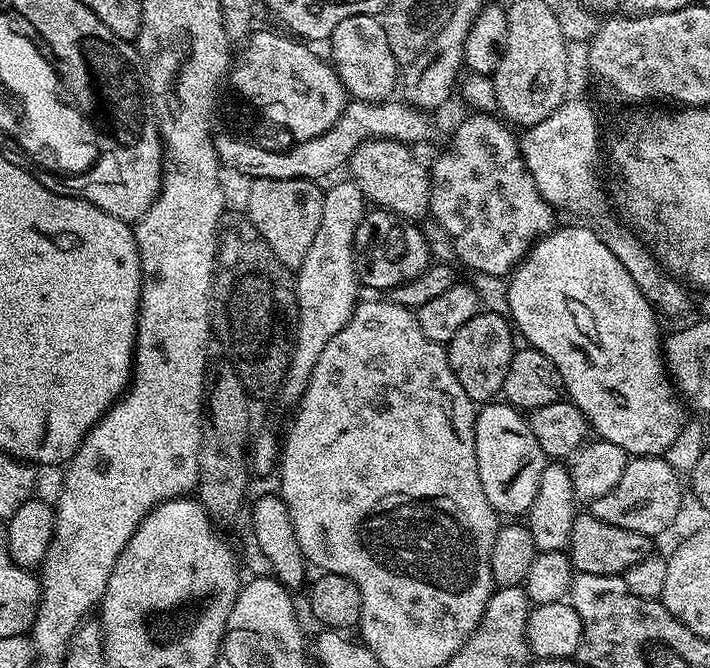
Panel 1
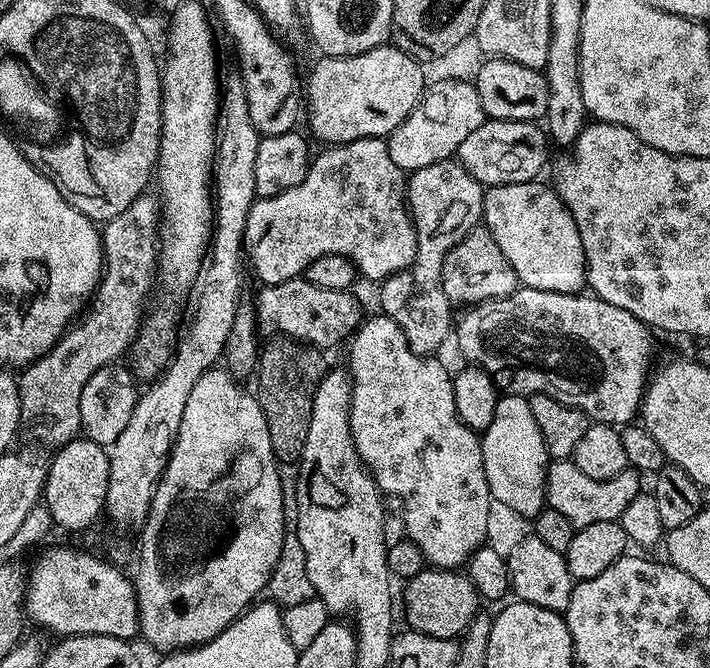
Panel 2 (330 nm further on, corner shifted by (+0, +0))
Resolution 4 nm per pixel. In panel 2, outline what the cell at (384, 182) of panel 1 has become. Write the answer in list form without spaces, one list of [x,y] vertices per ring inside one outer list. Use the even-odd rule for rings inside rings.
[[[456,158],[422,166],[407,177],[406,199],[416,231],[416,257],[411,268],[387,276],[379,281],[378,288],[379,311],[406,334],[406,342],[410,342],[414,354],[432,356],[447,340],[449,343],[453,335],[454,305],[442,290],[442,262],[446,254],[481,223],[485,191],[485,185],[479,184]]]

